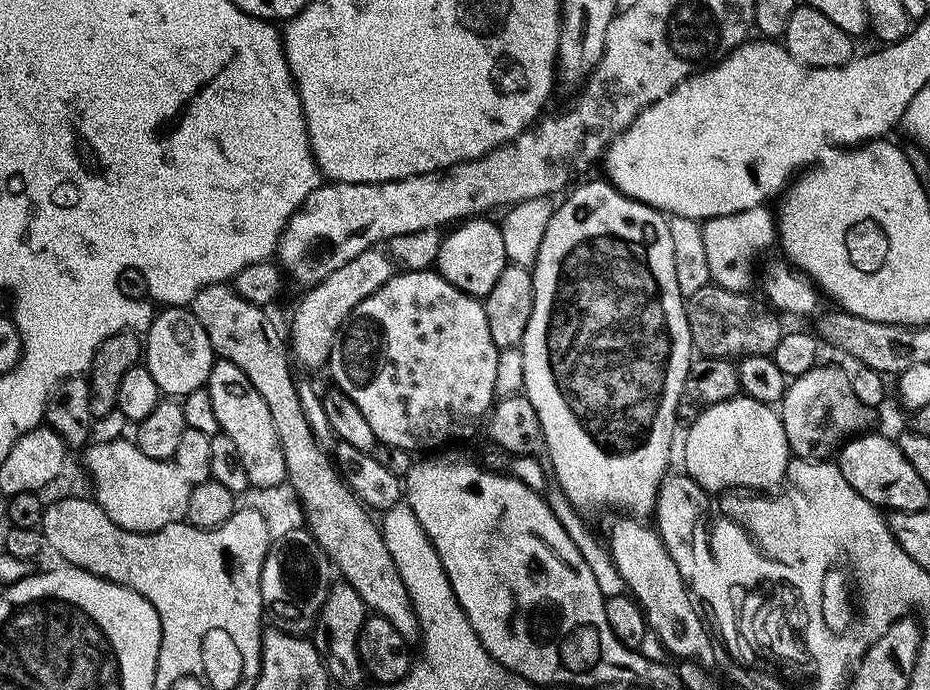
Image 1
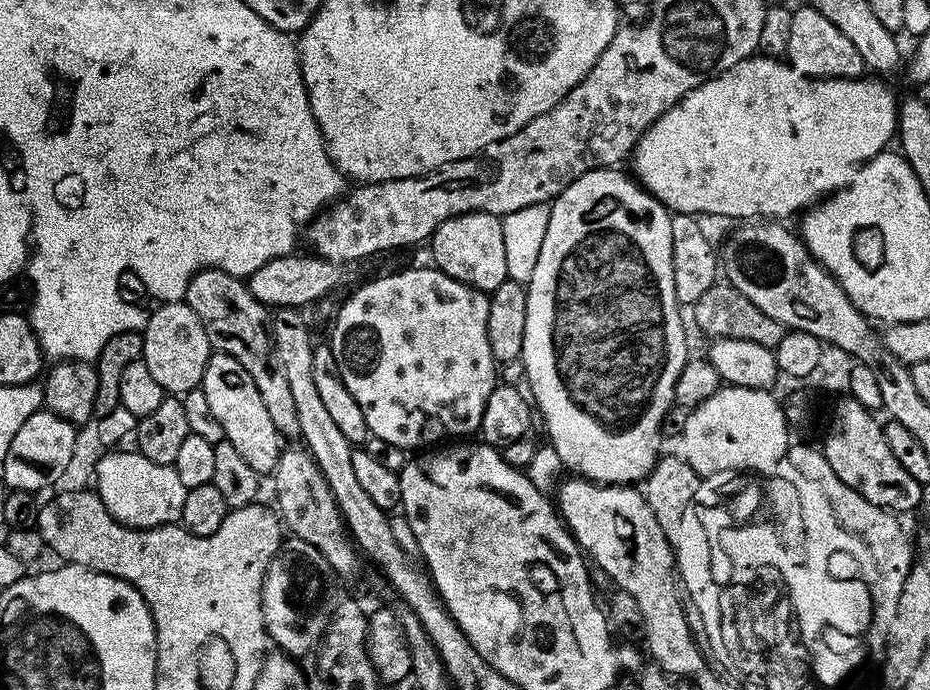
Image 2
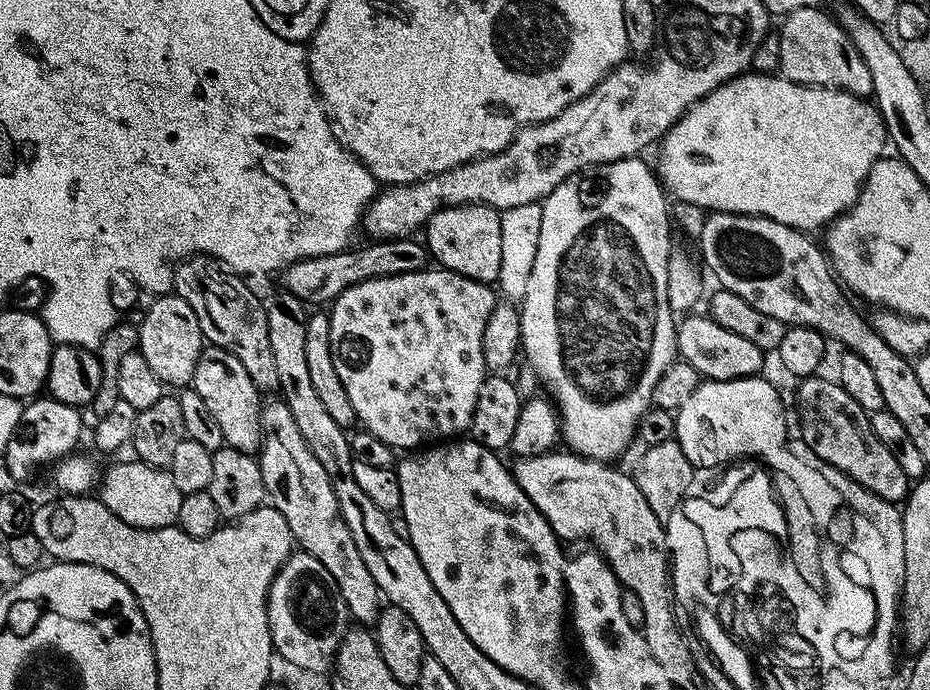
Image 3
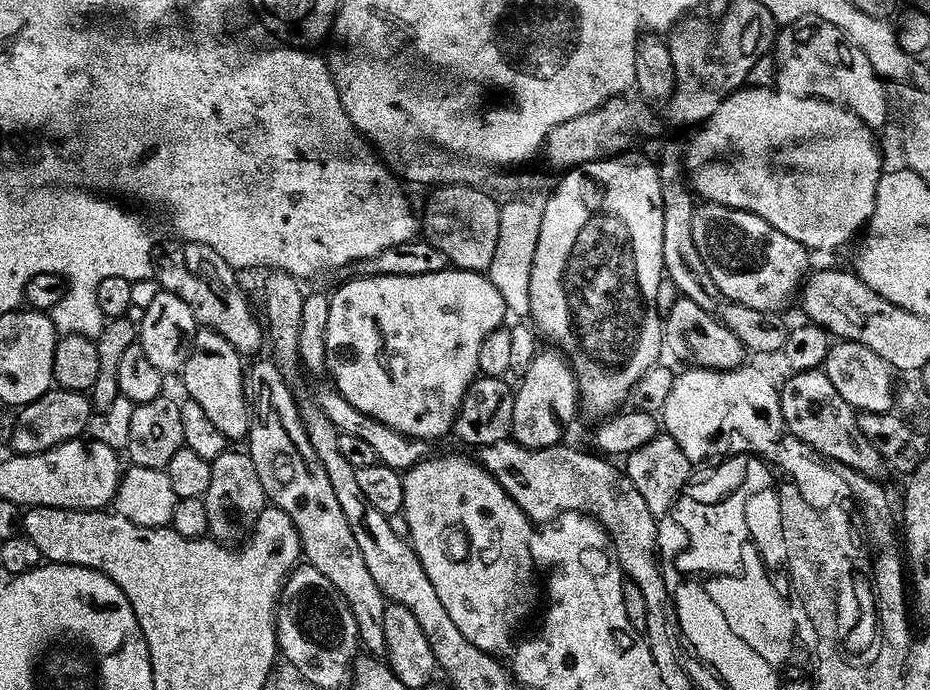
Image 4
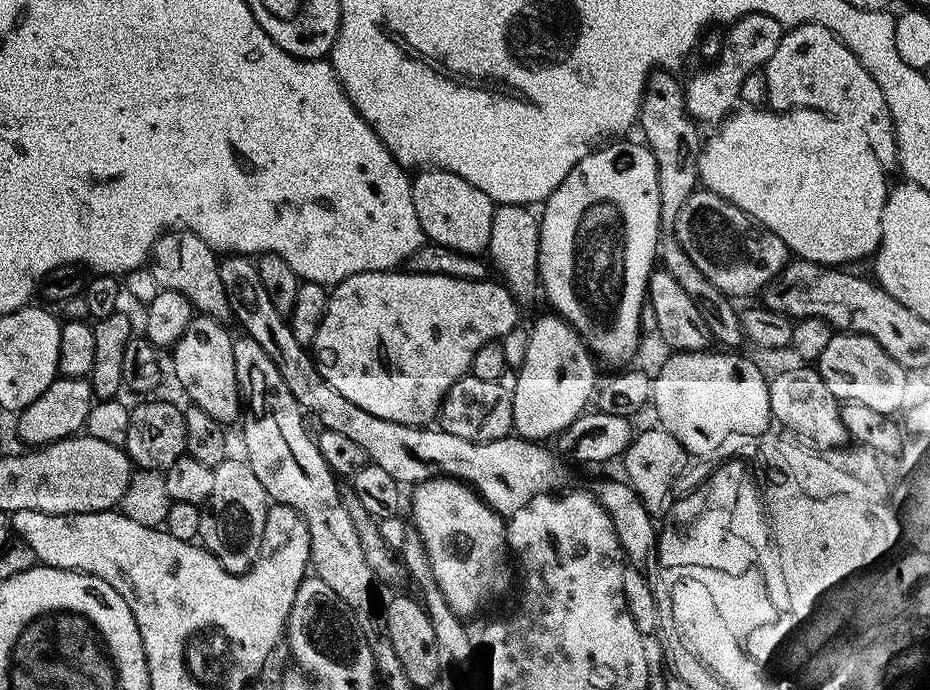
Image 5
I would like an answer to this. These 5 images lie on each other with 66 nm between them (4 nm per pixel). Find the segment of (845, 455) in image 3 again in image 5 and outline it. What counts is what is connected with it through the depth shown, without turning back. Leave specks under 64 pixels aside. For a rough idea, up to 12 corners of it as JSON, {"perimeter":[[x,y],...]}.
{"perimeter":[[812,366],[771,377],[770,410],[817,449],[849,443],[840,404]]}

